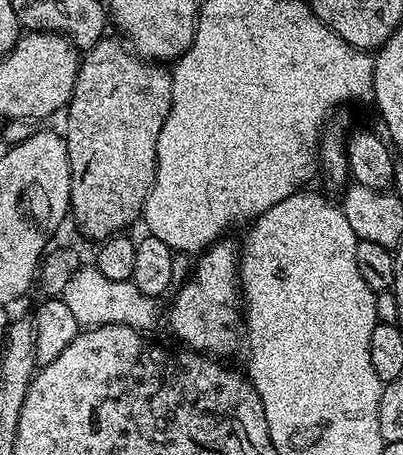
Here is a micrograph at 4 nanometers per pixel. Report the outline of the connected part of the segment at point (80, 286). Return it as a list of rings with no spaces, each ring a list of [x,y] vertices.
[[[95,266],[77,268],[66,281],[60,299],[73,312],[74,319],[83,328],[100,325],[130,325],[141,331],[148,331],[156,321],[155,298],[143,295],[131,280],[114,280],[105,277]]]

